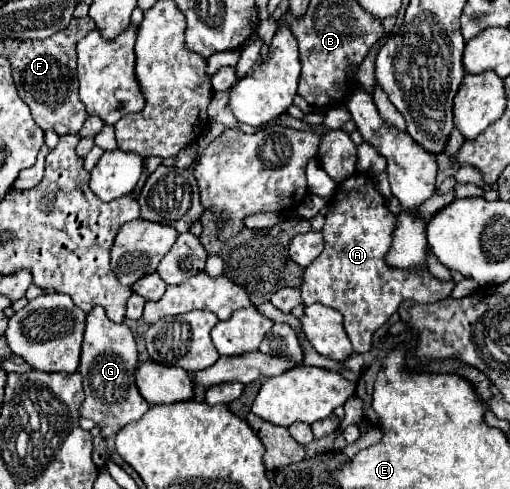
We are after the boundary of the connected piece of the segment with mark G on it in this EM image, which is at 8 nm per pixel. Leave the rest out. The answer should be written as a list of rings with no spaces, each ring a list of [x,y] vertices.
[[[94,306],[86,316],[86,332],[78,368],[78,372],[84,378],[86,392],[86,400],[80,404],[80,416],[94,420],[96,426],[100,426],[102,430],[102,438],[114,436],[126,424],[140,420],[150,408],[150,404],[142,400],[134,382],[136,364],[138,350],[132,330],[124,322],[112,322],[102,306]]]

